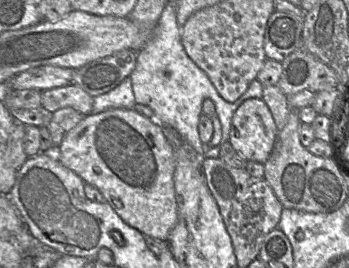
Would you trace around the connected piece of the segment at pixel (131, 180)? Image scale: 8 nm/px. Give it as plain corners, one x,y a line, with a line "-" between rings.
115,108
85,115
73,129
65,132
53,154
66,168
76,173
84,183
96,187
115,213
129,226
161,241
167,241
177,223
177,203
174,187
175,159
173,146
163,127
132,109

